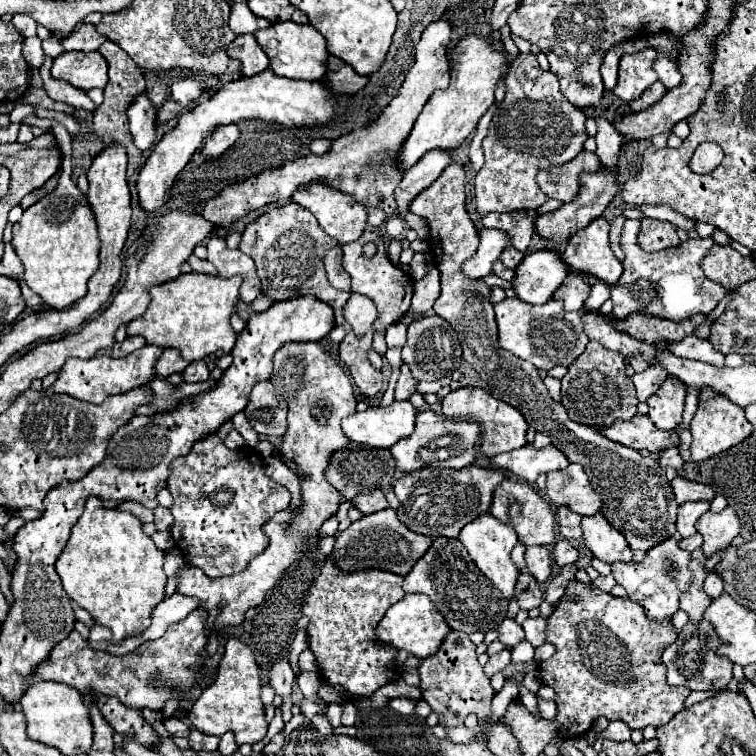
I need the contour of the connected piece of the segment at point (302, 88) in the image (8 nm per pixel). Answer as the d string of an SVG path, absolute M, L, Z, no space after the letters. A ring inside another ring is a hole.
M271 69L253 77L241 77L237 81L225 83L213 97L205 99L195 109L183 113L179 117L179 125L173 131L165 133L163 139L151 151L147 163L143 165L137 177L137 193L141 209L145 213L151 213L161 205L165 205L167 191L171 189L175 177L183 171L191 155L199 149L199 143L213 131L213 127L225 123L237 123L241 119L277 121L287 127L327 123L333 117L333 99L327 95L327 91L329 89L325 89L323 81L293 81L273 75Z

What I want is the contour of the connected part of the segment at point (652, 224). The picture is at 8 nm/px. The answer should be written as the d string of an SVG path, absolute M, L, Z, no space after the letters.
M645 219L637 235L637 243L643 251L667 249L667 223L657 219Z

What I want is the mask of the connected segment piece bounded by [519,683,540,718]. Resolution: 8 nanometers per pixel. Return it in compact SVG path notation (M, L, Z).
M523 683L519 684L519 696L520 700L533 713L536 717L540 718L540 714L537 707L537 698L532 694Z

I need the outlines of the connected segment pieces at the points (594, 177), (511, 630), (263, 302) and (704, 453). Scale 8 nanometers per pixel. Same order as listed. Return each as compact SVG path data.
M601 165L601 169L597 173L581 173L581 179L579 179L579 193L573 201L569 203L563 203L557 211L553 213L545 213L545 215L539 215L537 221L535 221L535 231L543 237L543 239L551 239L551 241L567 241L573 233L577 233L579 229L587 227L593 219L597 219L605 207L613 201L613 197L617 195L619 187L617 187L617 175L611 173L607 167Z
M507 617L507 619L499 625L497 631L499 631L499 641L501 641L507 649L515 647L519 641L525 639L525 631L523 631L523 627L517 625L515 619L511 619L511 617Z
M259 295L259 297L257 297L253 303L249 303L249 305L247 305L247 303L241 303L241 301L239 301L237 309L253 309L255 313L257 313L257 311L261 313L261 311L265 311L267 307L271 307L273 303L275 303L275 301L273 301L273 299L269 299L267 295Z
M719 395L709 401L701 401L697 407L697 413L691 421L691 433L693 433L693 443L691 443L691 453L693 461L705 461L713 455L719 455L741 441L745 441L751 435L751 425L745 421L745 413L739 405L731 403L727 397Z

